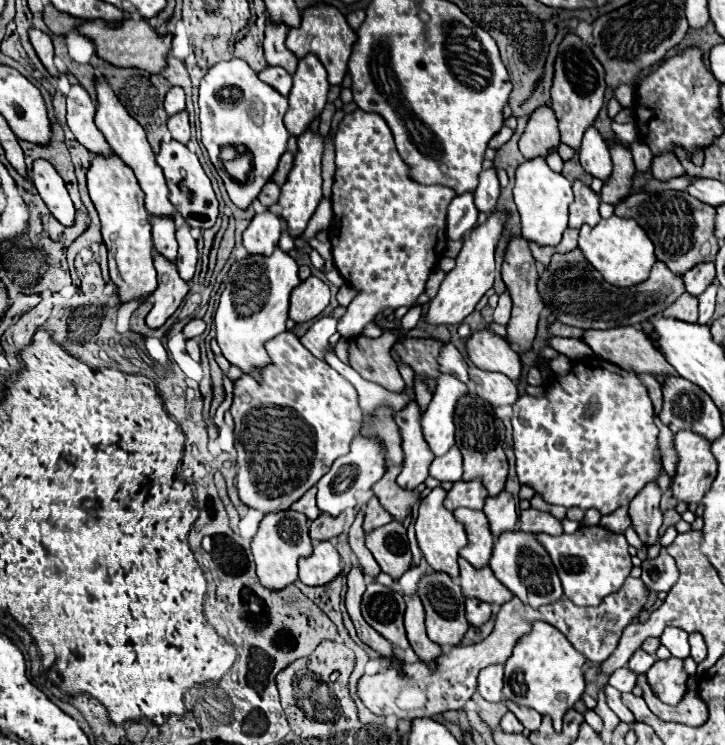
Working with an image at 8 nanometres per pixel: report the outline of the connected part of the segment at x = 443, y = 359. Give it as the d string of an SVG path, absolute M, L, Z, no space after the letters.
M450 342L444 344L444 348L440 350L438 370L440 370L440 374L452 374L452 376L456 376L464 384L468 382L468 366L466 366L466 360L464 360L464 356Z

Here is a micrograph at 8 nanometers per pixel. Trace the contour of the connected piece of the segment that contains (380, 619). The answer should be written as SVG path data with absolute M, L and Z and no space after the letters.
M370 582L362 596L364 620L398 648L410 648L404 630L404 598L388 586Z

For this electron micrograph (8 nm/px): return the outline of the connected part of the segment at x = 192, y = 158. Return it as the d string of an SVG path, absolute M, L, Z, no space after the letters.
M176 140L164 142L160 148L160 154L156 156L158 166L164 172L168 190L170 190L170 202L176 206L176 210L182 214L182 218L192 228L212 228L218 216L218 200L214 196L210 178L206 176L202 164L198 162L198 156L188 150L184 144L178 144Z

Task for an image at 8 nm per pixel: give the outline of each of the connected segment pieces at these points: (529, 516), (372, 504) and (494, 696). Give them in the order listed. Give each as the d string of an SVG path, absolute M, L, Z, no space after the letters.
M528 508L520 512L520 530L522 532L546 532L546 534L562 534L562 522L556 520L554 516Z
M376 496L370 498L370 502L366 504L366 510L364 510L364 532L370 532L370 530L376 530L384 524L392 522L392 516L388 516L388 512L380 506L380 502L376 500Z
M488 666L478 676L478 692L488 702L502 702L502 678L504 678L504 666Z

